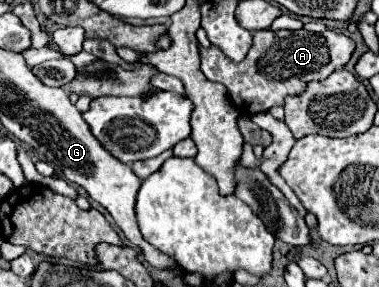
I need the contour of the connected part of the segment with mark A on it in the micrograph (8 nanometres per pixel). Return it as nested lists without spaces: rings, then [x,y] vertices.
[[[254,31],[252,33],[252,47],[244,61],[234,63],[230,61],[222,49],[216,45],[210,45],[208,49],[200,45],[200,57],[202,57],[202,73],[210,81],[222,83],[232,103],[248,115],[268,111],[274,105],[284,105],[286,95],[290,93],[302,93],[302,89],[318,79],[326,79],[336,69],[342,69],[352,53],[354,53],[354,41],[346,35],[324,31],[324,33],[310,33],[310,31]]]

